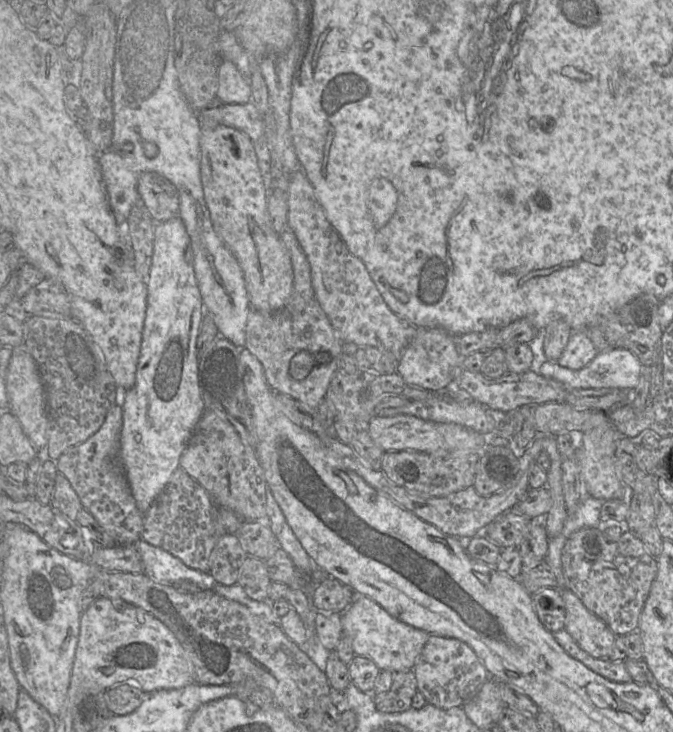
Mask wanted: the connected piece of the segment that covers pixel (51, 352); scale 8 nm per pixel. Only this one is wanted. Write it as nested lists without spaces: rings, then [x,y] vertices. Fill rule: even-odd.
[[[29,315],[22,323],[21,346],[36,362],[44,387],[47,413],[45,449],[50,459],[56,461],[68,448],[83,443],[96,433],[110,408],[122,406],[122,391],[109,372],[99,346],[76,320]]]

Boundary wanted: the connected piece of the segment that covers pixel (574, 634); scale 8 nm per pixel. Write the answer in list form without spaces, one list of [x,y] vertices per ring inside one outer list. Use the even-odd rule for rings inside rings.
[[[564,588],[560,592],[566,613],[564,629],[590,656],[608,658],[617,636],[570,589]]]

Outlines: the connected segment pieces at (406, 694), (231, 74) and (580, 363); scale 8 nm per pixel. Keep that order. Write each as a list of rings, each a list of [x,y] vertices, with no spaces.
[[[413,669],[393,673],[390,690],[373,696],[376,710],[382,713],[407,711],[416,692],[417,681]]]
[[[223,59],[219,66],[216,98],[228,104],[247,103],[251,101],[249,80],[228,59]]]
[[[572,329],[569,341],[556,360],[559,365],[573,370],[587,366],[597,355],[598,350],[588,337],[585,329]]]

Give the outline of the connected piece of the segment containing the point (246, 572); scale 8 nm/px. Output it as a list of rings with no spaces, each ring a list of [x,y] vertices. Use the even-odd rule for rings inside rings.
[[[248,556],[240,569],[238,584],[249,598],[268,601],[268,589],[272,583],[265,561]]]

